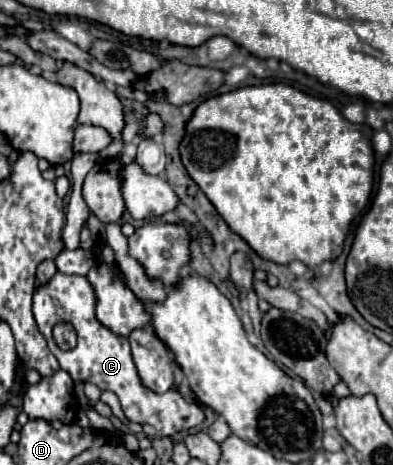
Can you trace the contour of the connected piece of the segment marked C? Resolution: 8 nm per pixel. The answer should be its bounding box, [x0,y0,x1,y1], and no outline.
[34,273,204,437]

